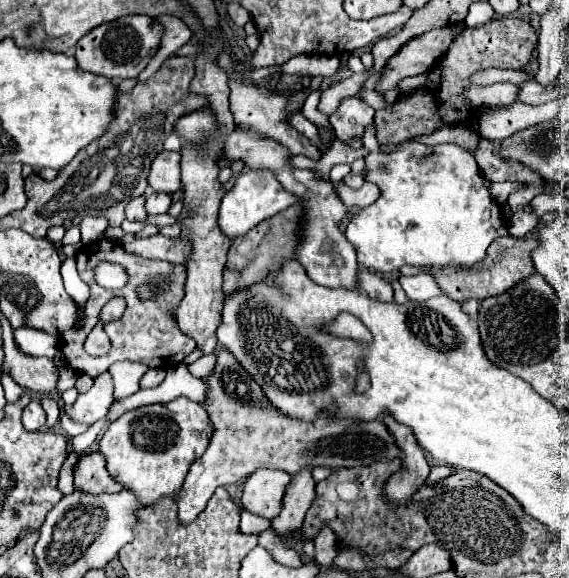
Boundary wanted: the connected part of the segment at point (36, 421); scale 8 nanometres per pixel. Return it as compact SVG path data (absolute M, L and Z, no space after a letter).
M33 399L25 411L23 411L23 427L27 431L41 431L46 422L46 413L39 403L39 399Z

